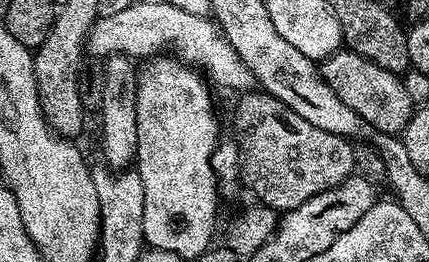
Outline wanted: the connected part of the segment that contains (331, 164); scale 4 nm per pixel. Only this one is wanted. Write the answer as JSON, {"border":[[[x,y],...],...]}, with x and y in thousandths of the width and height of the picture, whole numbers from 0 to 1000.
{"border":[[[613,351],[571,355],[550,412],[550,531],[564,595],[564,679],[613,782],[641,802],[699,786],[718,756],[802,695],[828,653],[828,553],[807,523],[767,511],[702,450],[667,397]]]}

